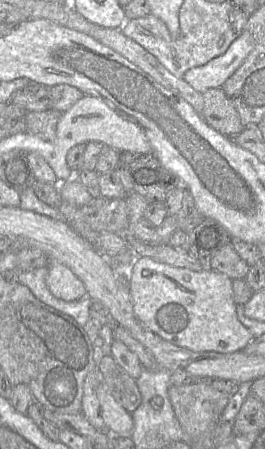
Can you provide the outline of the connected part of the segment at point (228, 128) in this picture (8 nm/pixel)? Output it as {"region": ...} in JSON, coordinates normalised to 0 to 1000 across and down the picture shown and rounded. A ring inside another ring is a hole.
{"region":[[[796,196],[762,207],[762,261],[789,281],[849,303],[906,298],[925,278],[838,196]]]}

